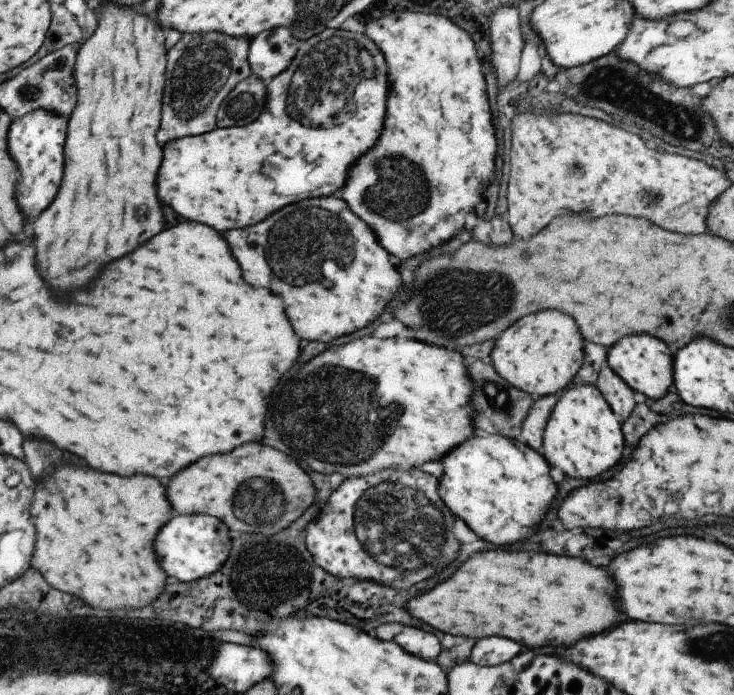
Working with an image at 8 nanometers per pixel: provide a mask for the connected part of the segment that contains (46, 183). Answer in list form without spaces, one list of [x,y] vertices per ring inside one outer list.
[[[43,109],[33,110],[10,122],[7,130],[7,154],[15,164],[13,198],[17,208],[27,220],[37,218],[47,204],[51,204],[63,168],[63,134],[67,130],[67,119]]]

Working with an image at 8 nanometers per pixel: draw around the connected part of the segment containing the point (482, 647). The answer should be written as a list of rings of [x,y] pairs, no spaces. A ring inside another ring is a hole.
[[[489,636],[489,638],[479,638],[473,644],[469,661],[477,666],[492,667],[509,662],[511,658],[515,658],[517,652],[519,646],[513,640]]]

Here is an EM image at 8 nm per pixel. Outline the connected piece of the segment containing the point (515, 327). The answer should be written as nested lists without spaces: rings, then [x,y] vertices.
[[[555,310],[535,312],[519,318],[495,338],[490,360],[495,372],[524,393],[536,397],[559,394],[571,384],[583,359],[581,336],[575,322]]]

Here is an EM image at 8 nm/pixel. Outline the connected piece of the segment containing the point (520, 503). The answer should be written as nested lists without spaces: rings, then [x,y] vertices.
[[[485,431],[476,433],[463,444],[451,448],[441,460],[438,460],[443,466],[443,476],[438,478],[437,484],[439,498],[443,500],[442,506],[455,517],[461,518],[479,538],[495,546],[527,538],[535,530],[535,524],[545,514],[549,502],[555,496],[555,484],[549,478],[549,466],[541,456],[519,439],[509,440],[497,434],[487,434]]]

